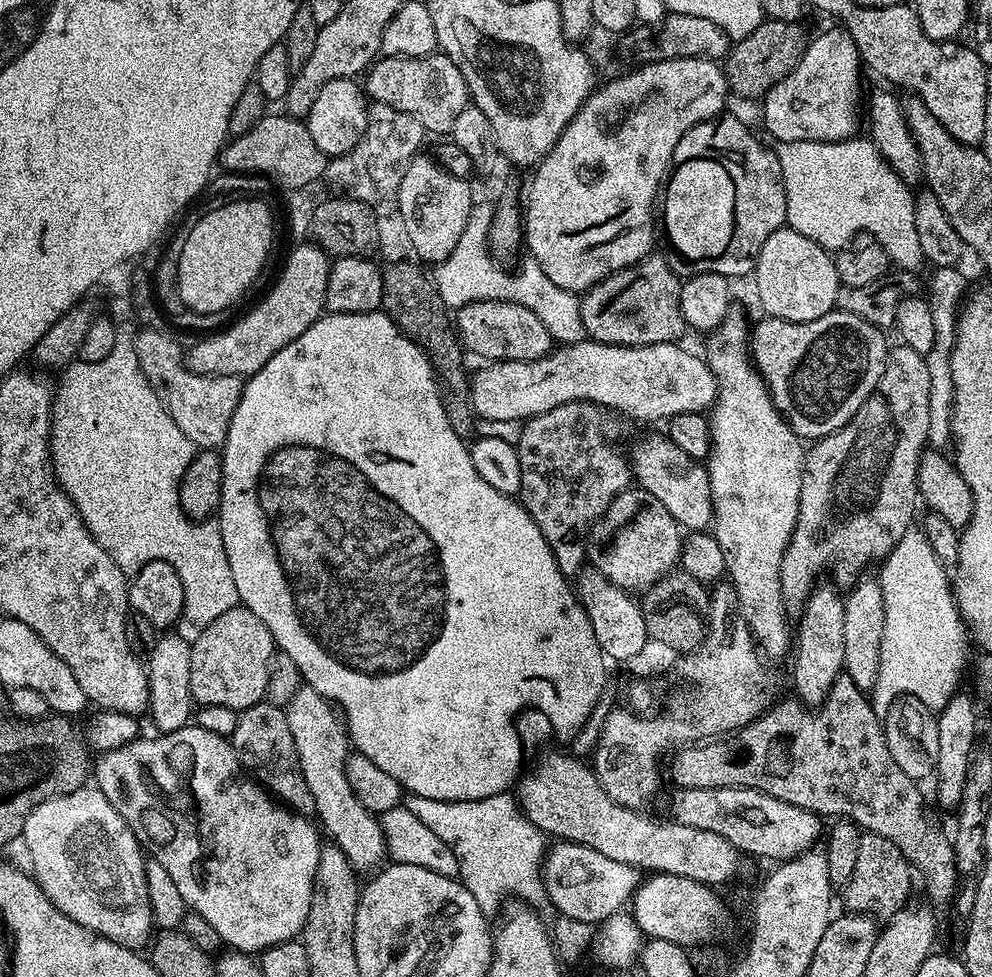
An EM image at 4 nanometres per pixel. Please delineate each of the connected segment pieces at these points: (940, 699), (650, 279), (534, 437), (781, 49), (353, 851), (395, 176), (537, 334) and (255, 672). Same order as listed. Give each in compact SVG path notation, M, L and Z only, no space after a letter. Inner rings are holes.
M909 530L898 542L898 546L892 548L892 553L882 561L880 570L878 579L882 586L886 622L882 626L882 654L876 688L901 688L899 691L903 695L918 698L930 709L944 708L952 696L957 695L959 688L956 687L960 684L970 645L966 625L960 618L950 591L949 569L936 557L923 530Z
M650 254L644 260L639 260L637 264L631 264L628 268L618 270L614 274L610 274L602 282L598 282L594 287L588 289L587 292L580 296L580 309L582 310L582 322L584 323L584 331L589 337L603 344L613 344L614 346L650 346L651 344L670 344L681 339L680 335L686 332L684 323L684 315L682 314L682 306L680 305L680 285L681 277L676 277L672 273L672 268L657 254Z
M575 400L523 421L520 440L515 441L518 466L522 466L519 502L542 530L542 538L546 538L558 566L569 578L585 567L584 539L593 531L594 522L616 497L629 491L634 480L629 457L612 445L615 419L599 404Z
M765 18L758 26L758 30L754 30L754 34L750 34L745 40L735 41L729 47L727 57L722 64L731 95L733 97L741 96L744 100L752 100L755 96L756 99L763 98L775 84L782 82L782 78L786 78L786 74L790 74L794 70L794 66L798 66L802 54L808 48L810 36L809 33L804 33L803 26L804 24L800 22Z
M307 686L300 687L294 698L290 698L286 711L290 734L294 734L294 746L298 750L298 762L302 766L302 778L306 778L310 794L314 794L315 819L323 835L328 835L327 839L346 854L357 873L371 873L381 863L379 860L386 856L383 830L377 817L365 810L358 798L354 798L350 782L346 782L350 741L341 713L331 700Z
M375 102L369 103L368 121L362 138L346 154L329 159L328 165L324 167L323 183L328 183L328 188L332 191L329 193L336 198L371 204L376 210L380 210L383 204L395 205L396 195L402 186L402 174L406 174L406 166L410 166L410 162L423 149L420 147L423 146L424 139L426 139L426 133L422 122L418 122L418 118L414 118L394 106Z
M483 300L482 302L470 302L466 306L455 309L454 328L458 333L458 339L469 353L481 356L484 362L497 360L537 360L553 351L554 341L550 330L542 326L542 322L526 306L518 306L509 300Z
M237 606L199 629L198 635L197 640L191 641L190 654L190 690L197 705L243 710L267 697L268 667L272 665L274 645L262 618L246 607Z

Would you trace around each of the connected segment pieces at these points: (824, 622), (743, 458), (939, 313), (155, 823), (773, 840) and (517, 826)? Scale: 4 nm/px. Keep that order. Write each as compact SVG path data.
M820 582L812 589L808 599L802 605L804 613L800 616L800 625L794 628L794 656L792 680L796 683L795 695L805 705L818 706L826 698L830 686L844 672L844 651L846 650L842 618L844 617L845 597L840 596L841 589L835 583Z
M729 311L720 327L707 337L706 359L716 376L717 391L716 403L710 409L712 450L706 461L712 495L712 524L718 546L722 546L722 558L726 558L726 576L735 591L739 615L752 631L757 649L769 661L780 660L790 652L789 609L784 599L780 571L782 558L798 522L806 448L801 437L780 416L767 384L756 371L750 355L750 324L744 321L742 313L736 311Z
M935 267L930 280L928 301L934 323L934 350L930 350L924 361L930 370L930 430L928 444L933 449L943 449L952 438L952 399L954 378L952 377L952 347L956 341L956 321L962 306L962 295L967 293L966 280L957 267Z
M195 726L151 735L97 755L95 787L122 814L147 855L162 862L185 905L202 914L229 949L262 954L275 944L297 939L314 894L314 873L322 847L317 825L273 799L240 767L240 759L225 737Z
M682 788L673 791L671 819L682 826L694 826L694 830L710 830L713 834L722 834L726 842L739 848L741 853L761 856L764 860L783 862L800 856L811 849L820 836L821 817L815 812L802 810L796 804L782 802L765 792L753 788Z
M500 792L497 796L466 802L446 802L409 795L406 807L412 814L416 814L422 820L423 825L428 826L453 852L458 864L458 879L466 886L466 890L470 890L470 894L474 894L474 902L478 902L485 916L495 917L494 914L499 910L500 903L507 896L517 896L518 899L525 900L528 903L525 905L528 906L545 903L541 863L546 853L546 837L538 830L538 826L534 826L526 819L515 795Z

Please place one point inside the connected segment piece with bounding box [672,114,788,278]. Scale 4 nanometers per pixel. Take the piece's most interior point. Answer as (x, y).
(760, 195)

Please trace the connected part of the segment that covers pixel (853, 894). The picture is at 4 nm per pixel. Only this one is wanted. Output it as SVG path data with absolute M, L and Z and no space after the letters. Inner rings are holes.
M873 832L864 834L858 846L858 858L854 872L843 886L844 904L849 913L867 914L873 918L891 918L909 903L912 892L913 869L898 846Z

